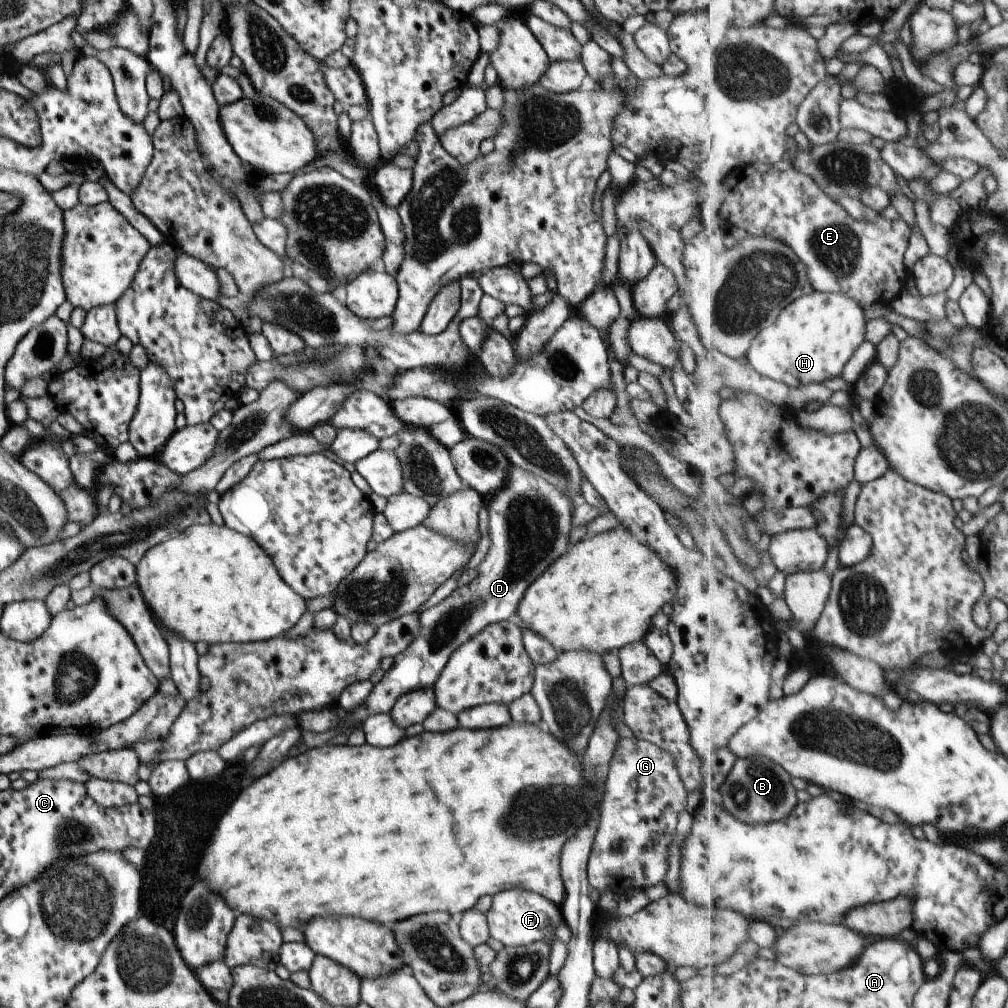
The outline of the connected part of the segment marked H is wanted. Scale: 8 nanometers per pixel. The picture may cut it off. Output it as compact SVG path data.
M815 291L804 295L780 313L776 324L760 330L760 334L751 342L748 362L760 374L789 386L823 384L826 380L842 376L848 362L854 358L860 346L866 344L870 321L866 318L864 309L866 308L849 294Z

